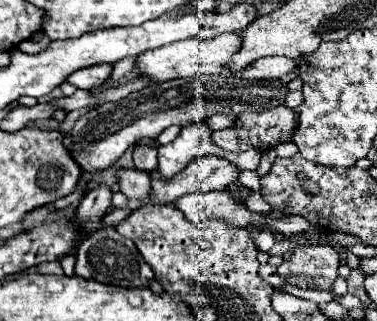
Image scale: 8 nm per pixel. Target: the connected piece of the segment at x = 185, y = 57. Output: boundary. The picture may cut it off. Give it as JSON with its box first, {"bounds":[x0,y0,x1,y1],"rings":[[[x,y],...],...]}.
{"bounds":[138,33,242,81],"rings":[[[222,33],[214,39],[184,39],[172,45],[164,45],[160,49],[152,49],[148,53],[138,55],[138,75],[152,77],[154,81],[168,81],[178,77],[194,77],[194,75],[220,75],[228,65],[230,57],[238,53],[242,47],[242,37],[238,33]]]}

